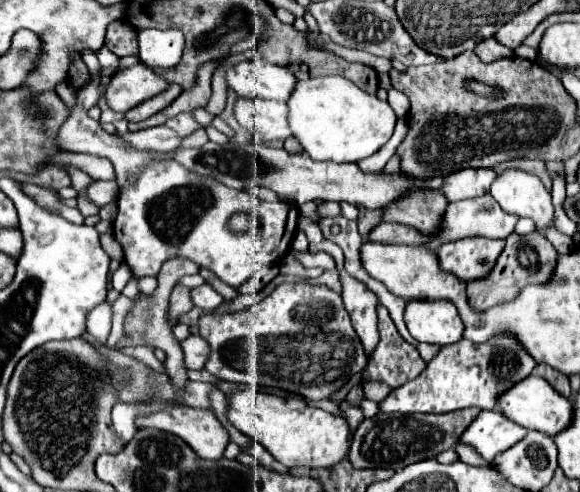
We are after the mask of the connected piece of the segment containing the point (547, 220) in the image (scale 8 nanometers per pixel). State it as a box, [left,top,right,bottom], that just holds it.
[491,170,555,232]

